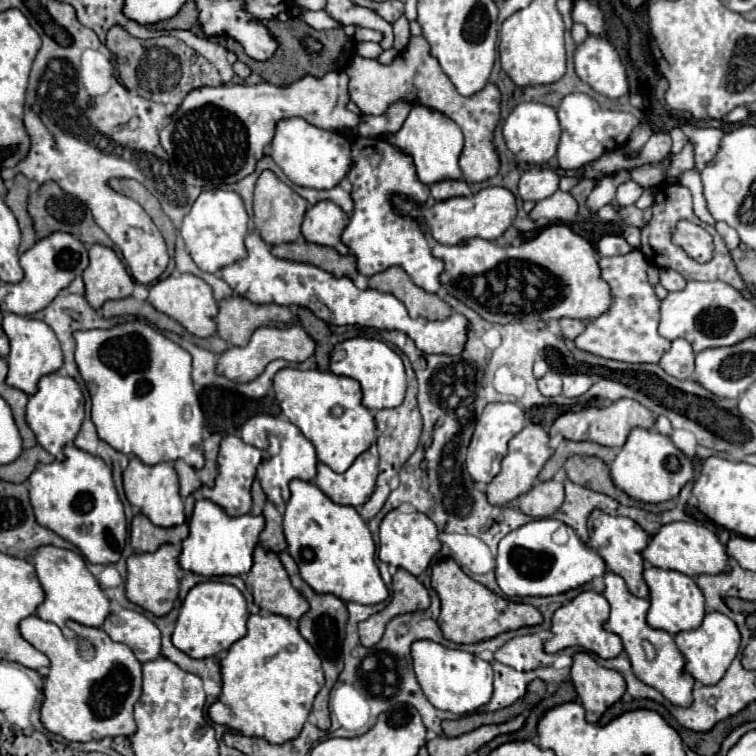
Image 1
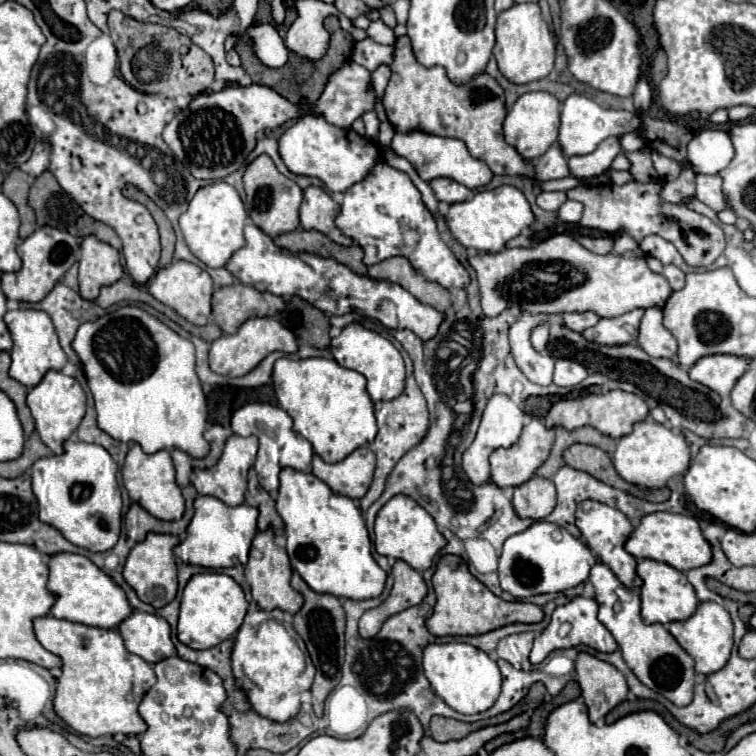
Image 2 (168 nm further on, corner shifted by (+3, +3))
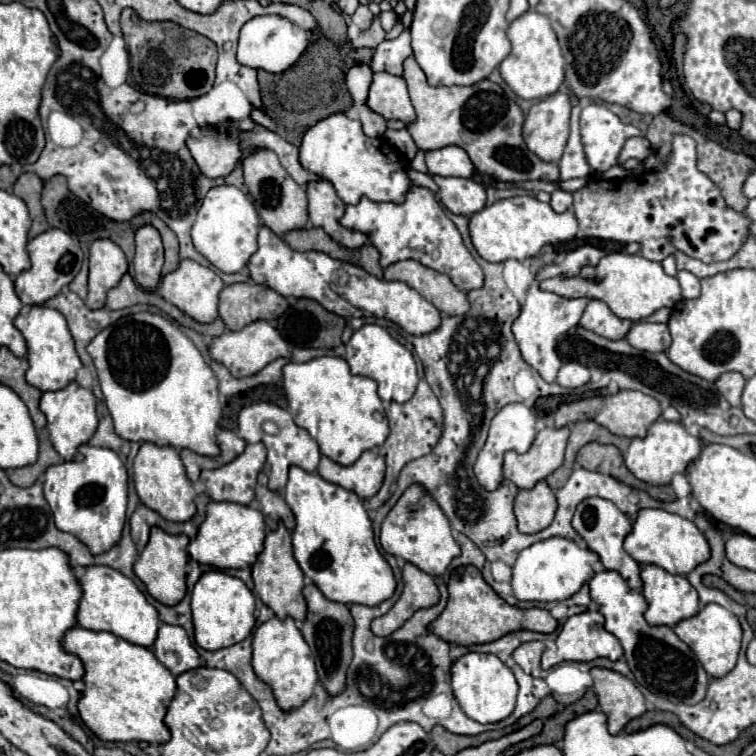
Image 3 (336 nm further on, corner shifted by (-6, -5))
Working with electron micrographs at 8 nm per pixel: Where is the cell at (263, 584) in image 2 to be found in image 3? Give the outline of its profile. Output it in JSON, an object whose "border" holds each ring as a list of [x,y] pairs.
{"border":[[[279,523],[275,532],[269,532],[265,538],[265,548],[257,556],[257,562],[253,564],[253,582],[255,582],[255,596],[267,604],[277,618],[291,616],[293,620],[305,620],[307,616],[307,602],[301,594],[303,590],[303,572],[299,564],[293,558],[293,546],[291,546],[291,532]]]}

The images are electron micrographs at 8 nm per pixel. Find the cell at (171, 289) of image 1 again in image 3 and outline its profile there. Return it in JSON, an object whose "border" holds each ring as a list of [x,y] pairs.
{"border":[[[181,260],[179,268],[165,274],[161,280],[161,288],[159,294],[175,304],[179,310],[183,310],[185,314],[189,314],[191,318],[195,318],[201,324],[209,324],[213,322],[219,314],[217,314],[217,298],[219,292],[223,290],[223,280],[219,278],[219,274],[215,274],[211,268],[203,268],[193,260]]]}

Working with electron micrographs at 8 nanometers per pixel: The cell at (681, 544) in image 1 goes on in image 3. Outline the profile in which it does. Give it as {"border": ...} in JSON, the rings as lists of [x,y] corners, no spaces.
{"border":[[[647,508],[637,514],[633,522],[633,530],[625,540],[625,550],[639,564],[655,564],[667,570],[669,574],[681,574],[681,576],[687,576],[691,570],[695,570],[699,564],[711,558],[707,538],[695,526],[695,522],[659,508],[657,510]]]}

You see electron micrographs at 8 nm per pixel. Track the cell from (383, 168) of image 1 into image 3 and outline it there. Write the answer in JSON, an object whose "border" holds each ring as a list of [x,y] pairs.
{"border":[[[411,184],[401,204],[395,202],[373,202],[363,198],[355,206],[347,206],[341,224],[349,230],[357,230],[369,236],[369,242],[381,254],[381,266],[387,268],[399,260],[417,260],[427,268],[449,274],[451,282],[459,290],[475,290],[483,286],[483,270],[473,260],[469,250],[465,248],[459,230],[447,218],[441,204],[435,200],[433,192],[421,186]]]}

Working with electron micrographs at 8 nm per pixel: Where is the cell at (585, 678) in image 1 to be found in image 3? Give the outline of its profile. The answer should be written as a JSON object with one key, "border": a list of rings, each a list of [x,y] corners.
{"border":[[[591,668],[589,674],[593,676],[593,688],[595,688],[595,694],[599,698],[599,708],[607,716],[607,726],[609,726],[611,734],[621,732],[623,726],[629,720],[633,720],[633,718],[637,718],[637,716],[641,716],[645,712],[645,698],[629,678],[625,678],[619,672],[607,670],[607,668]]]}

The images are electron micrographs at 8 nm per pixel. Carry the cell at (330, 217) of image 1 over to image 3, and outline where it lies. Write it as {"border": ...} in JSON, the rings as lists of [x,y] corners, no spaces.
{"border":[[[309,182],[307,184],[307,198],[309,198],[309,220],[311,226],[323,228],[335,242],[343,244],[345,248],[359,248],[367,244],[367,236],[361,232],[353,232],[341,226],[341,216],[345,212],[345,204],[337,198],[335,188],[331,182]]]}

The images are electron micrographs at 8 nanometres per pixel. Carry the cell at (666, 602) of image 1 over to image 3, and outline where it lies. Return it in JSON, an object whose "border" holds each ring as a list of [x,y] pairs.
{"border":[[[645,566],[641,570],[641,580],[643,580],[643,596],[649,604],[647,612],[645,612],[645,620],[651,626],[675,626],[679,620],[691,618],[695,616],[695,612],[699,612],[699,596],[695,592],[695,588],[691,588],[689,580],[685,576],[673,576],[669,572],[665,572],[659,566]]]}

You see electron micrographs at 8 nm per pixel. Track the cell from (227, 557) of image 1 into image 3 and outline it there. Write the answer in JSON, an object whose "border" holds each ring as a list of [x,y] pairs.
{"border":[[[209,502],[207,518],[199,526],[197,538],[187,546],[187,552],[199,564],[207,564],[219,570],[237,570],[255,564],[257,554],[263,550],[263,540],[265,522],[259,510],[233,502]]]}

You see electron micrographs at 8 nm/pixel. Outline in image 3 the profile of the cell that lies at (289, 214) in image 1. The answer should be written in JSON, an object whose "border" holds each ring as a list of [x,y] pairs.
{"border":[[[257,150],[249,158],[243,160],[243,174],[245,174],[245,184],[249,188],[251,200],[255,204],[255,210],[269,230],[275,234],[283,236],[291,230],[301,230],[307,226],[309,216],[307,216],[307,196],[305,188],[299,186],[281,166],[279,158],[271,150]]]}

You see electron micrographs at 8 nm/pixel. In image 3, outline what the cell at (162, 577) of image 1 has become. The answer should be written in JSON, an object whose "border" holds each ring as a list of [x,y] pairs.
{"border":[[[153,528],[149,544],[145,546],[145,550],[139,554],[137,562],[133,564],[133,572],[145,584],[145,590],[157,602],[161,602],[165,606],[175,606],[185,596],[185,566],[189,560],[187,550],[185,550],[187,544],[189,544],[189,538],[183,534],[171,536],[171,534],[163,532],[161,528]]]}

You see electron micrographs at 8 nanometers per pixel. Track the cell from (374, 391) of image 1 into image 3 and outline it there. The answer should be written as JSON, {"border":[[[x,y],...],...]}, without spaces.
{"border":[[[365,324],[353,332],[351,340],[345,344],[347,354],[345,360],[351,366],[353,374],[361,374],[373,378],[379,384],[379,398],[383,402],[407,402],[417,386],[417,368],[411,352],[393,340],[389,332],[377,324]]]}

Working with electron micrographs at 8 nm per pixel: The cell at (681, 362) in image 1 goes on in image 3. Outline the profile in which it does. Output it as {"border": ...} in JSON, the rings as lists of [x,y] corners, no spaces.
{"border":[[[637,322],[627,338],[633,348],[639,348],[643,352],[667,352],[671,346],[671,334],[667,324],[651,324],[651,322]]]}

